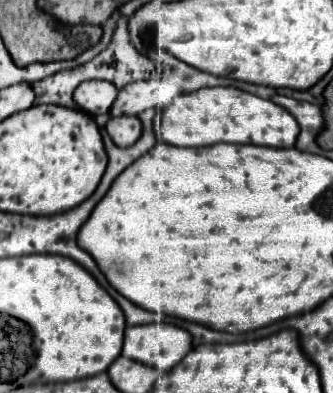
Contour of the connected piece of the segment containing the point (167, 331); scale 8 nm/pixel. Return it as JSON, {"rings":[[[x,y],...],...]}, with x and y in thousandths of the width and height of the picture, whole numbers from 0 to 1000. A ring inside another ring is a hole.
{"rings":[[[423,824],[375,835],[369,906],[465,931],[495,947],[514,941],[574,891],[574,850],[520,824]]]}

